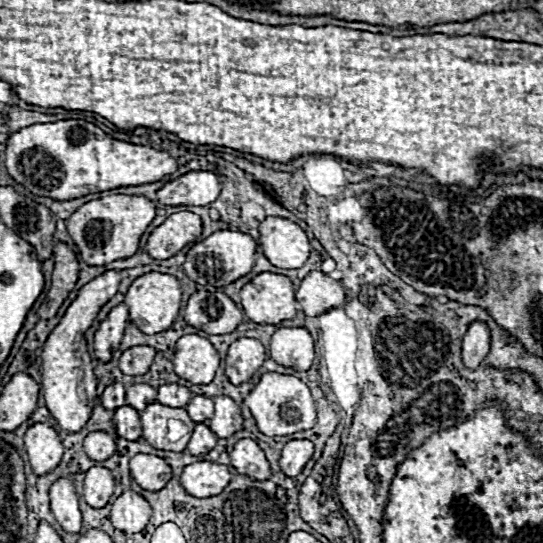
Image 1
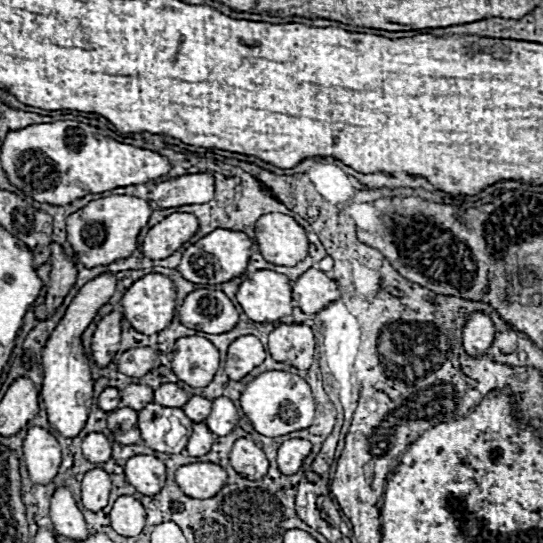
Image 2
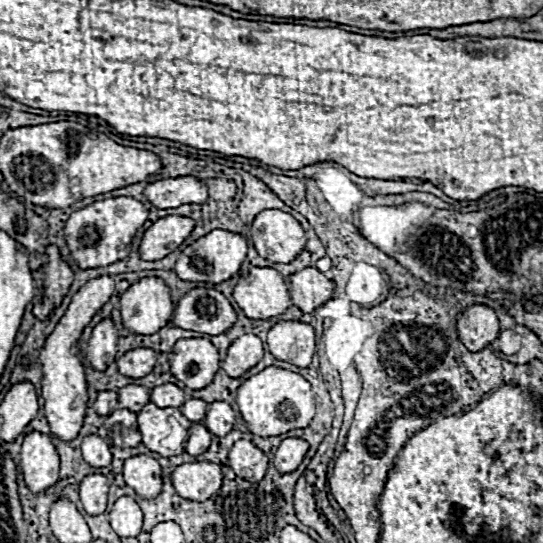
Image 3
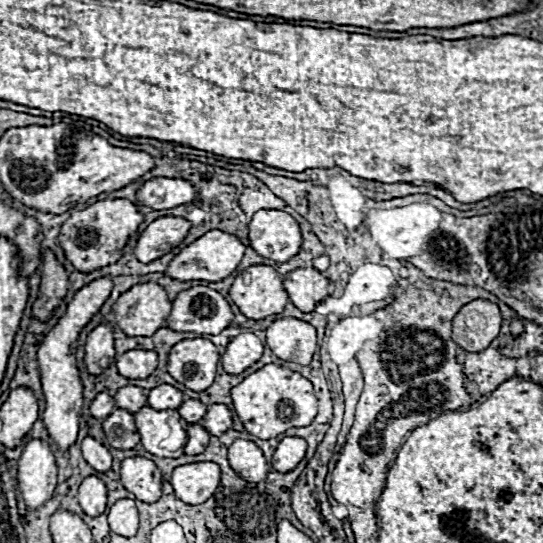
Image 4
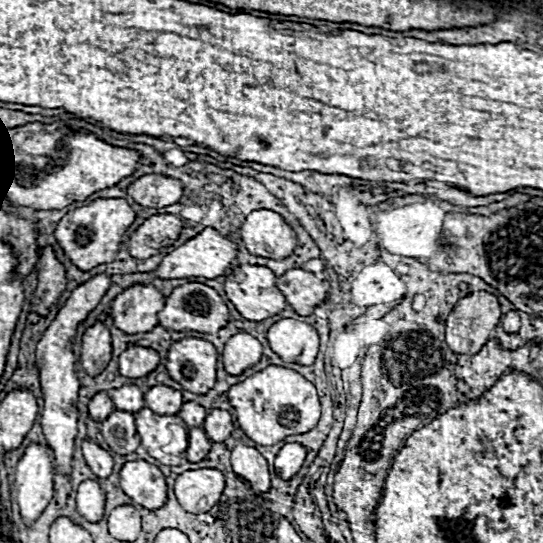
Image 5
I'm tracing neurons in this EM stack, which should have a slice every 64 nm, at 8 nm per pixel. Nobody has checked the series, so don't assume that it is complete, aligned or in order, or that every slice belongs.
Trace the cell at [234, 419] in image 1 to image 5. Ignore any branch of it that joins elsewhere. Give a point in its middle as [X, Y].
[219, 425]

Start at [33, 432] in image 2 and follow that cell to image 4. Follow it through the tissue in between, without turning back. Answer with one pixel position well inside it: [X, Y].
[37, 469]

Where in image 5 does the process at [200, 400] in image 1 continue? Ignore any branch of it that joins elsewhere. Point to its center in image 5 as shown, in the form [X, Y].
[192, 414]

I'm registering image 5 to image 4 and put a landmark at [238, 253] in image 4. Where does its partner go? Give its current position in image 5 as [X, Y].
[236, 253]

